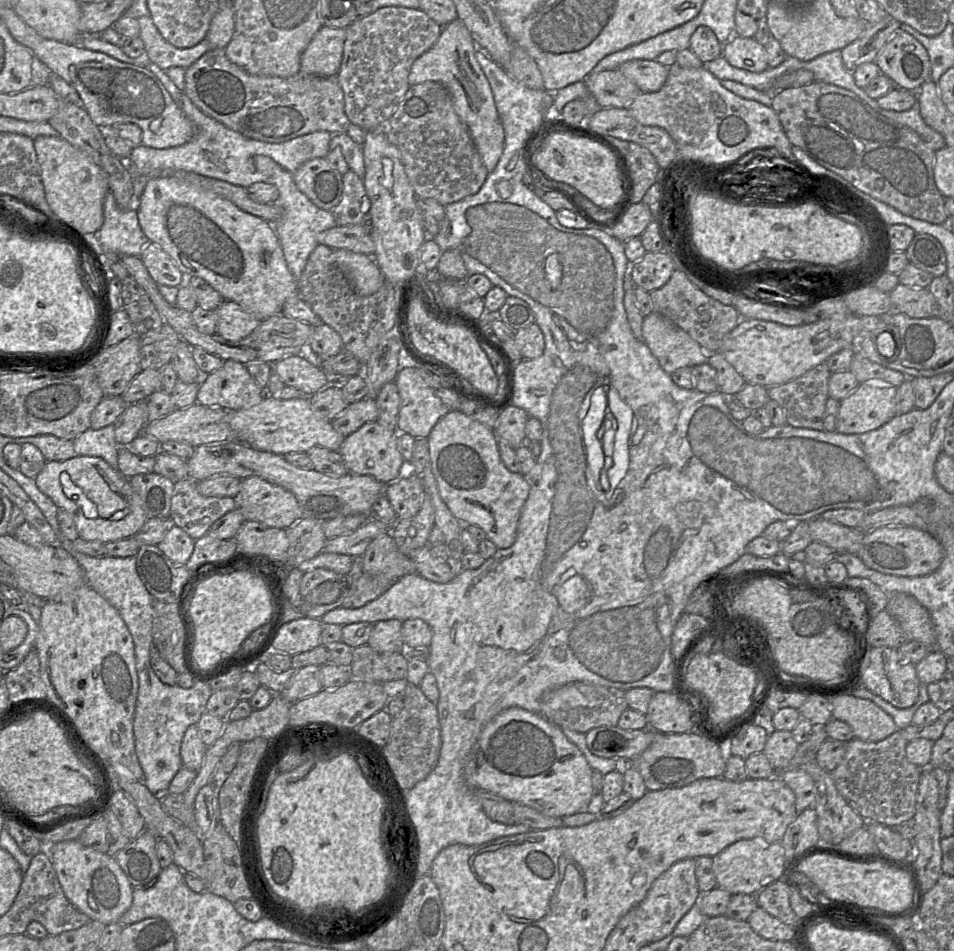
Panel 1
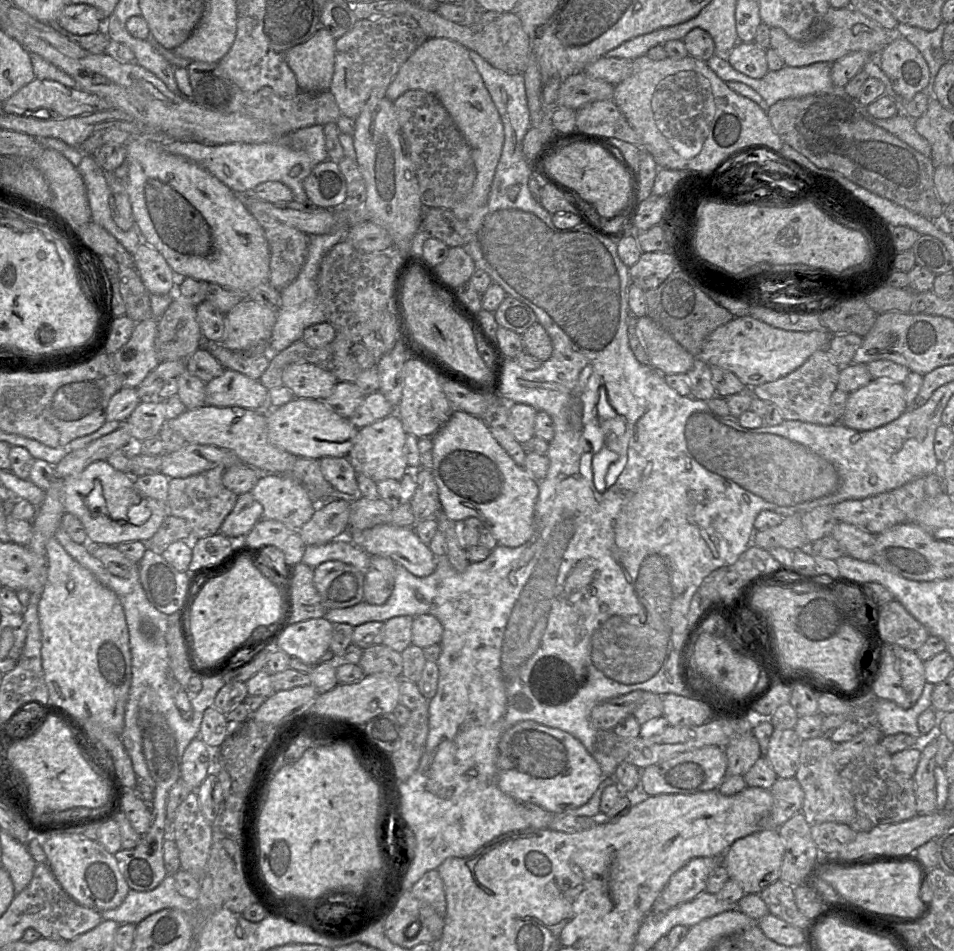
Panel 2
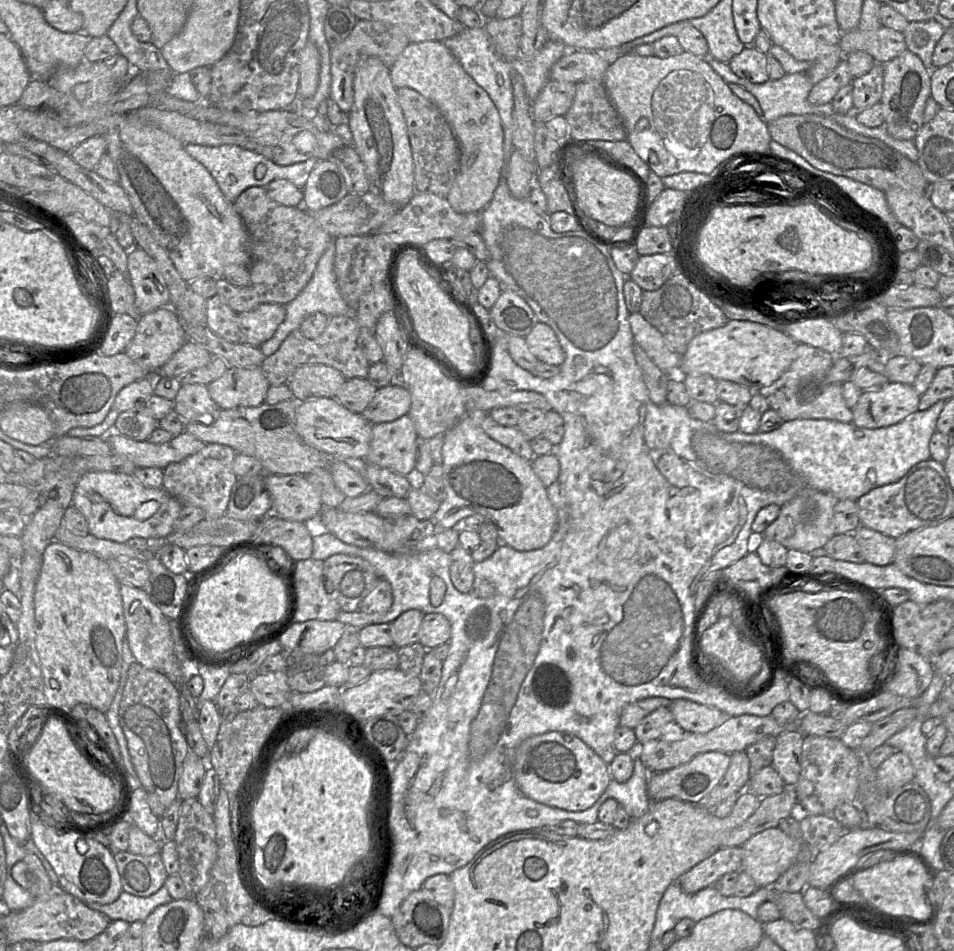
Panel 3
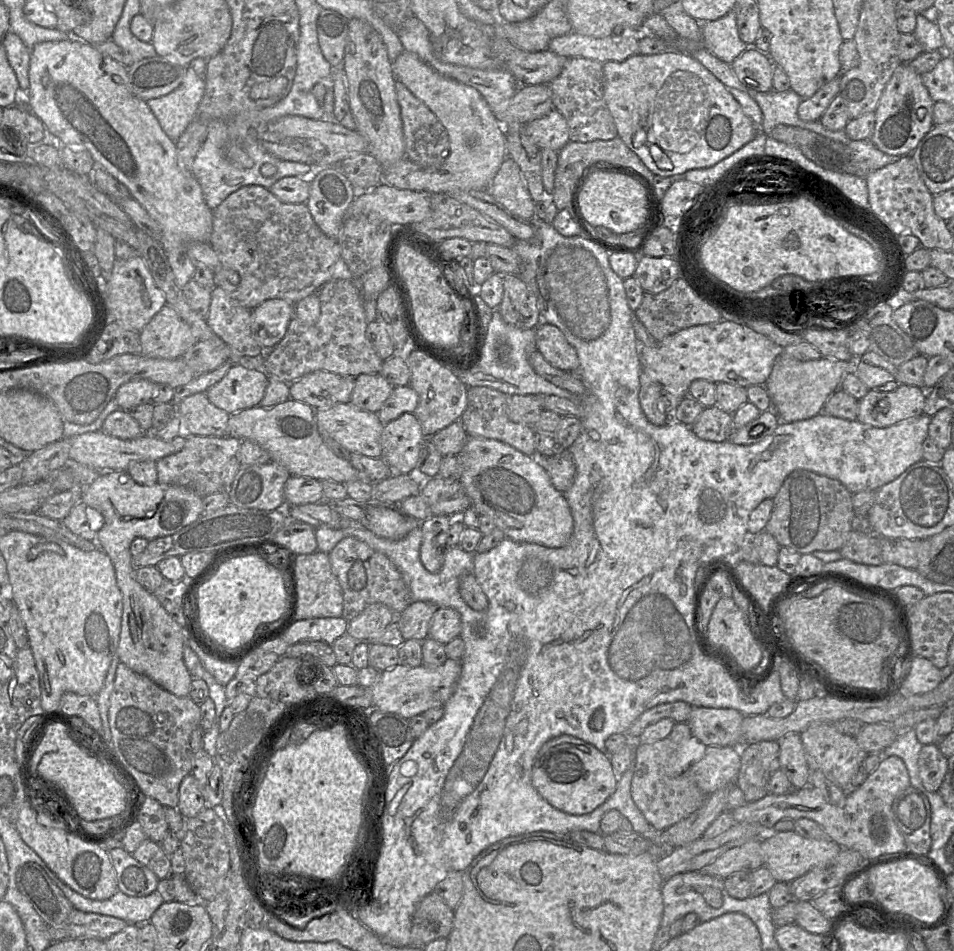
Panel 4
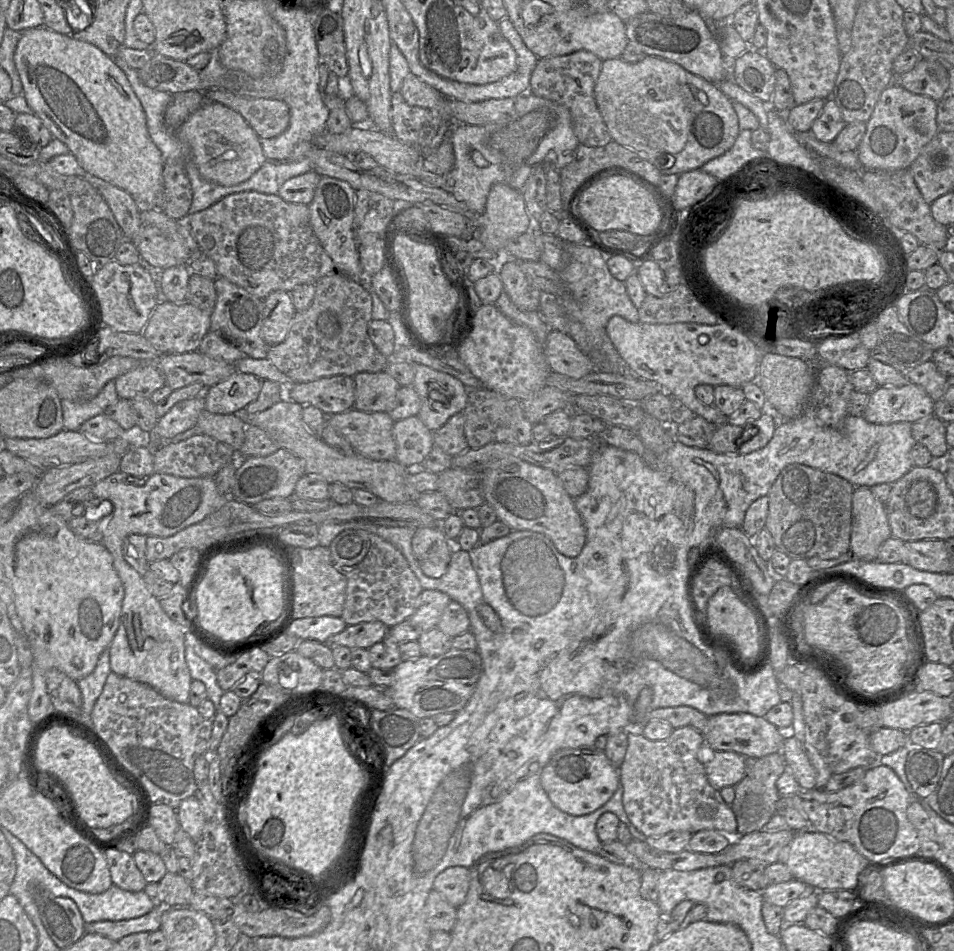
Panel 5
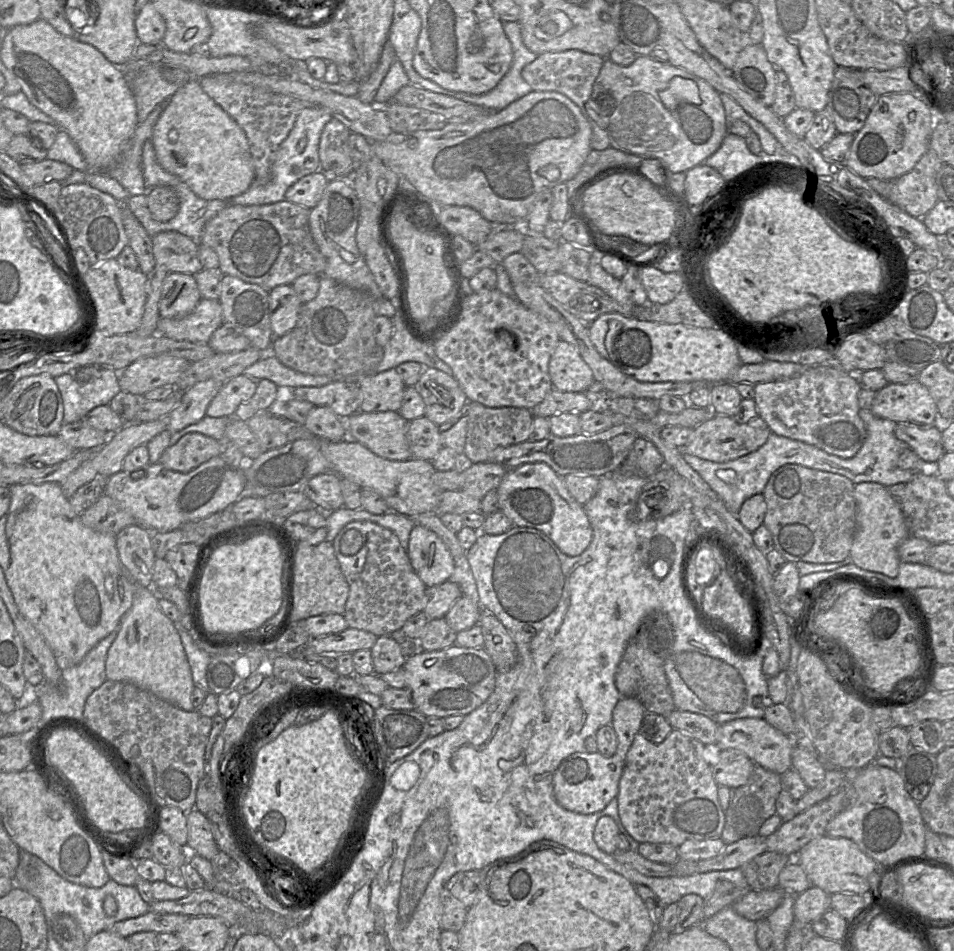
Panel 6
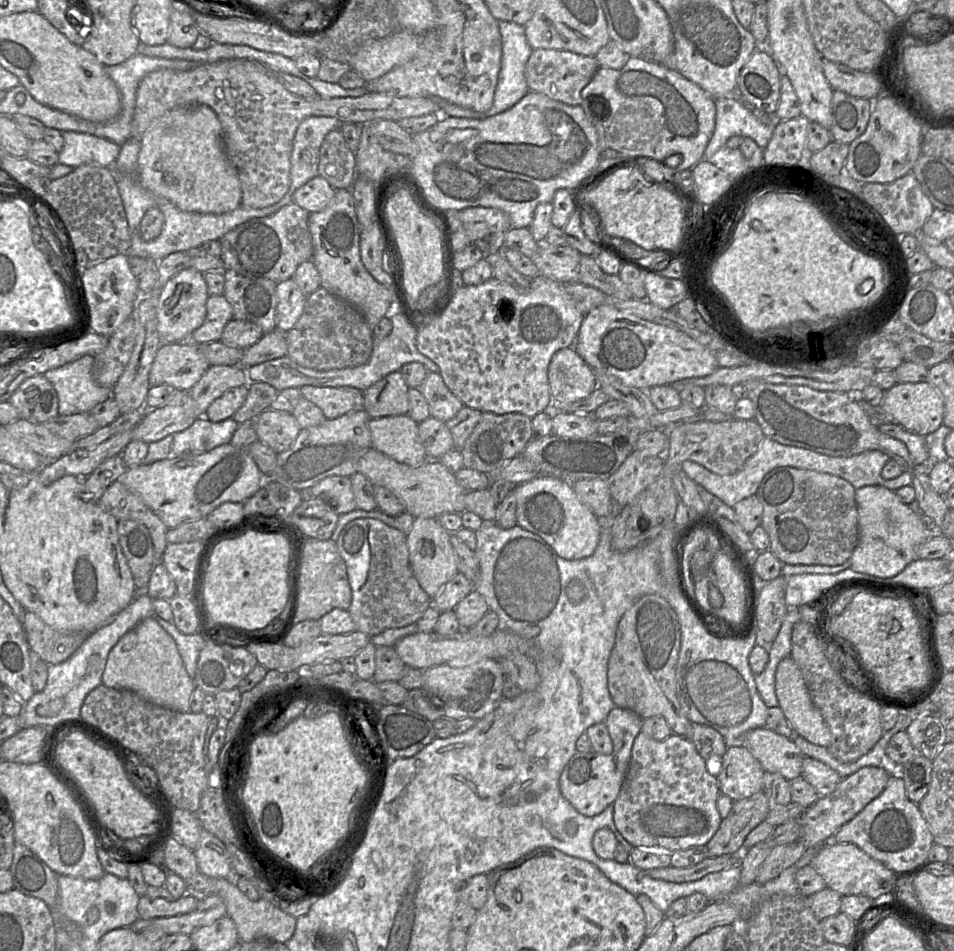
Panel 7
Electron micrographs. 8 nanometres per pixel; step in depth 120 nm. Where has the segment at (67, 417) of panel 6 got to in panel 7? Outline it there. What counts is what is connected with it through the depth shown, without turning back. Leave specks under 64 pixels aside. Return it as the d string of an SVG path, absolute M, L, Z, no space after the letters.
M86 354L43 374L57 392L59 415L89 412L112 396L113 387L101 386L94 380L94 361L94 356Z

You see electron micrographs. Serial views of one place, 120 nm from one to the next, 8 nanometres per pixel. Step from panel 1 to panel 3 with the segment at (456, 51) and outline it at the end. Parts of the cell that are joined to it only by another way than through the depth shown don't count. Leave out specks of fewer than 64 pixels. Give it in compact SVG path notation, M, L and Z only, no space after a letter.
M441 41L409 43L390 68L396 89L414 89L442 113L459 146L459 171L446 199L460 214L481 213L493 198L505 168L504 131L487 92L463 69Z

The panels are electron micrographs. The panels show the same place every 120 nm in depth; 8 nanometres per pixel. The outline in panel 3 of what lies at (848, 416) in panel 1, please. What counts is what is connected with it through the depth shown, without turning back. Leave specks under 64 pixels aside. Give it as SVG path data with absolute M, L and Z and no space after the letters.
M898 382L862 390L857 404L852 408L852 423L867 429L897 424L918 411L920 397L911 384Z

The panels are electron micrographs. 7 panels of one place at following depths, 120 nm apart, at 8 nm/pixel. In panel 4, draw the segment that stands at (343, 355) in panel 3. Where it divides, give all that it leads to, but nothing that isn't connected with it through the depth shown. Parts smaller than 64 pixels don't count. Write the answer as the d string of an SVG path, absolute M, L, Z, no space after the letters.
M331 279L319 289L318 297L321 307L319 320L313 325L307 325L293 317L284 338L264 360L264 371L270 378L286 383L292 383L317 370L352 377L380 373L384 360L366 337L368 324L363 295L352 280Z

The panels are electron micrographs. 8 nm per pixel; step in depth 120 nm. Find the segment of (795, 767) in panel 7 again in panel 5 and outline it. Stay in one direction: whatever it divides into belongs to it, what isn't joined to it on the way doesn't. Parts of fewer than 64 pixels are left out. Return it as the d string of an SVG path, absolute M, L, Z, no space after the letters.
M746 712L720 713L708 716L707 725L702 734L715 751L734 751L744 757L756 758L781 752L784 740L784 732L775 725L764 717Z

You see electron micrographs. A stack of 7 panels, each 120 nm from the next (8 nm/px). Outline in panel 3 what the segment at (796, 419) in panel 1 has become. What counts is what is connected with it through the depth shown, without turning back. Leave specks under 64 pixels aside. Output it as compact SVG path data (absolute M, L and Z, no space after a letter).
M798 343L795 359L790 367L770 386L757 391L784 421L795 419L826 419L852 423L853 412L842 395L843 383L825 383L825 377L835 361L835 356L821 349Z

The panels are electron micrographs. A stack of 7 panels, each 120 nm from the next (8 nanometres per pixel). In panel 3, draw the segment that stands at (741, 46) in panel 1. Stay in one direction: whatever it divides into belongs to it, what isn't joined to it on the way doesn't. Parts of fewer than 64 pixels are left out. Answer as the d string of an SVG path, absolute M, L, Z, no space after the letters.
M754 45L745 46L728 64L737 76L751 83L762 84L769 80L768 55Z

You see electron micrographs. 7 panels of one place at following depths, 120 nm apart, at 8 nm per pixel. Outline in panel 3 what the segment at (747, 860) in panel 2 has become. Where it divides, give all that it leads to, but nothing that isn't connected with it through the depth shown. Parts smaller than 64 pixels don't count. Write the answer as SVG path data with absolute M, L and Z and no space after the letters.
M771 827L741 845L741 870L749 874L758 888L774 882L799 859L803 841L796 841L779 827Z

